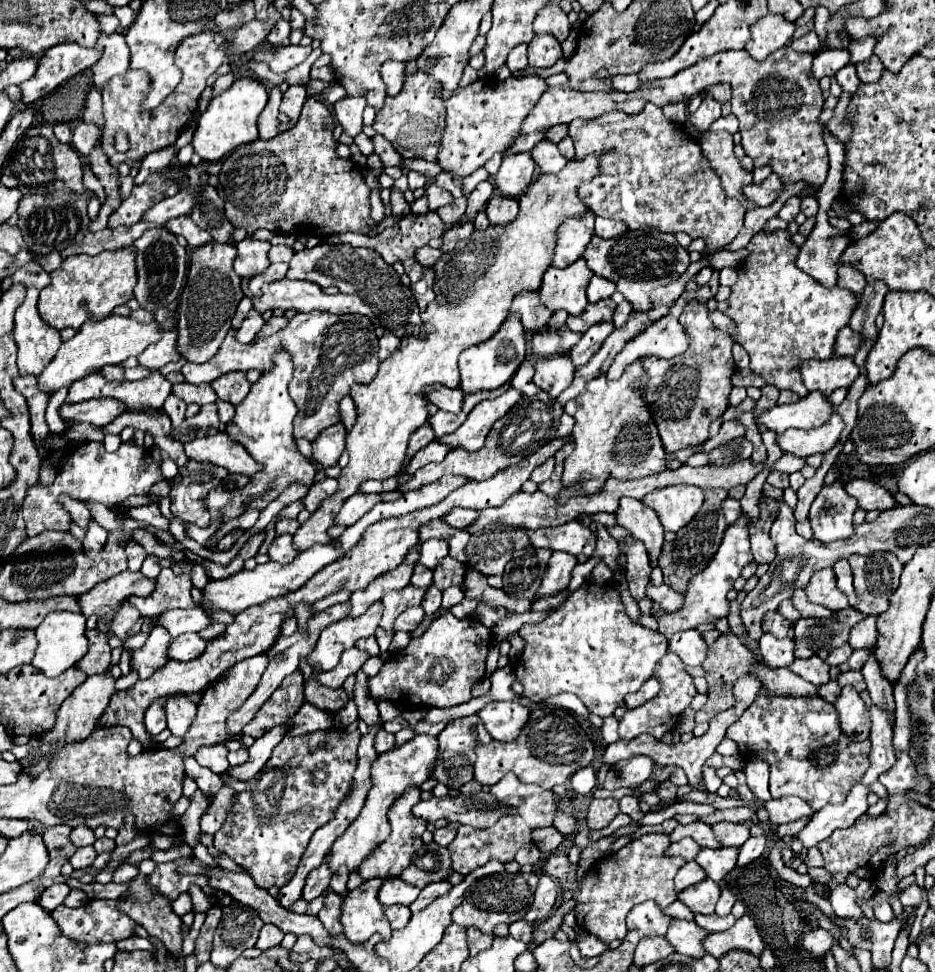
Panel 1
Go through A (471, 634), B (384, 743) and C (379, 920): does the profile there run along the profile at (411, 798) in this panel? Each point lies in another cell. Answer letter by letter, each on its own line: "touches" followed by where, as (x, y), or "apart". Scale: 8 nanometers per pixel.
A: apart
B: apart
C: touches (373, 878)

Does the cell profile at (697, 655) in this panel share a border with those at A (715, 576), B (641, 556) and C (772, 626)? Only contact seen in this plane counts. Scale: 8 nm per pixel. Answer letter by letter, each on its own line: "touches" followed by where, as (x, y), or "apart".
A: touches (681, 630)
B: apart
C: apart

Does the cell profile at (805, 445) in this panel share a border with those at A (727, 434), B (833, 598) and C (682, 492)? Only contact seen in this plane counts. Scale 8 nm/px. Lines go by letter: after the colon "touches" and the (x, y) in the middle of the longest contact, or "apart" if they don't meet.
A: apart
B: apart
C: apart

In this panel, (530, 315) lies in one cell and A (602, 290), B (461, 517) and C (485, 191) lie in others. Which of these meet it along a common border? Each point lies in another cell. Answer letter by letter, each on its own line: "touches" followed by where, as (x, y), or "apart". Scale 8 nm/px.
A: apart
B: apart
C: apart

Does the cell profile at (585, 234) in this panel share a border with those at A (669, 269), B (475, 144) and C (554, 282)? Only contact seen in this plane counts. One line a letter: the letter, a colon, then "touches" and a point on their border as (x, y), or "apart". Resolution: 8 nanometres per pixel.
A: touches (587, 245)
B: apart
C: touches (567, 265)

